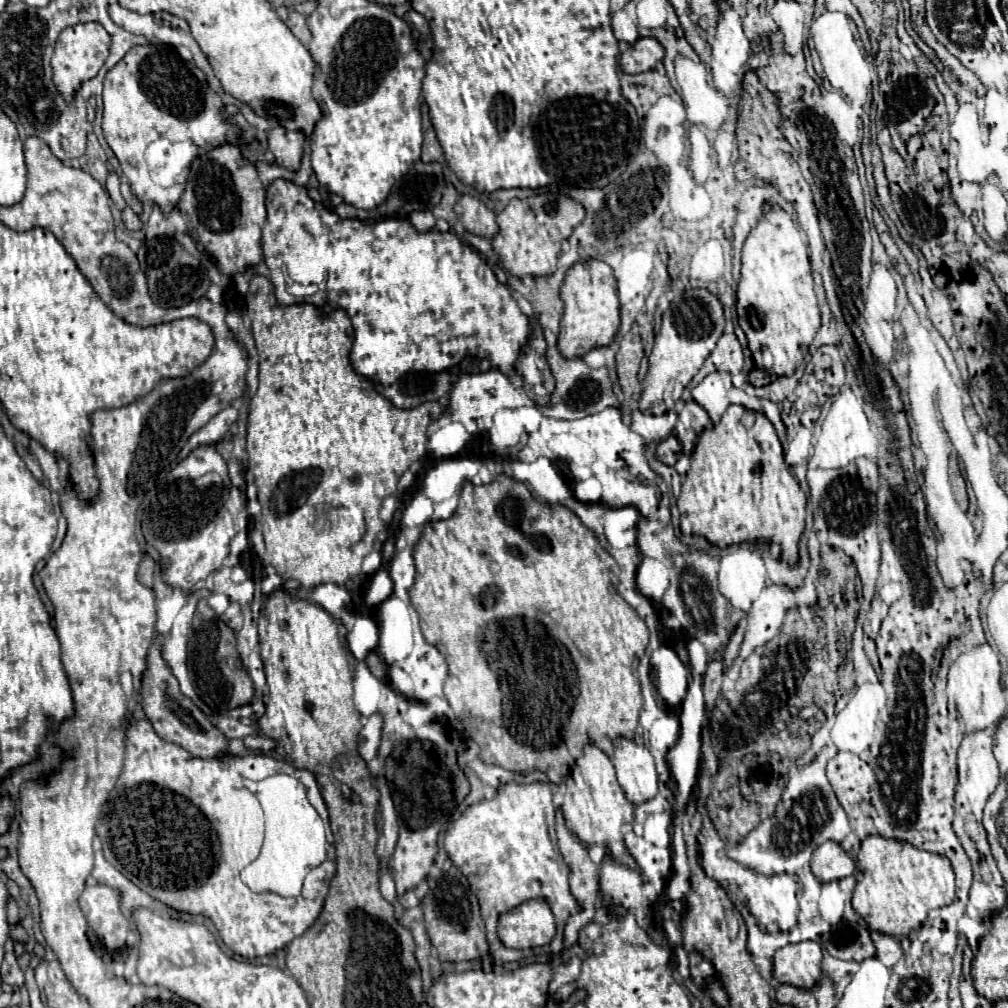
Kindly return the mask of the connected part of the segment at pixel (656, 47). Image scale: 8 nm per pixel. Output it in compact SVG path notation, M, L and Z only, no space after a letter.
M640 37L620 55L620 67L628 75L644 73L654 69L658 61L664 57L664 47L652 37Z

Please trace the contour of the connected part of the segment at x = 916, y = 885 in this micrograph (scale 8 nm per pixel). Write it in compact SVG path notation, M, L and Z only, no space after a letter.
M866 837L858 851L858 865L862 869L862 881L858 881L852 907L868 923L870 929L904 939L920 927L932 909L950 905L954 901L954 873L952 865L942 855L918 851L916 847L884 837Z

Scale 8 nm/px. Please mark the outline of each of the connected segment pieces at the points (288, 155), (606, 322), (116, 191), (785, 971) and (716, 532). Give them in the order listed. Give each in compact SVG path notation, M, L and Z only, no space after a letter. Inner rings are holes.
M278 125L268 133L268 149L272 151L278 165L296 171L300 167L304 139L306 137L300 131L288 131Z
M586 259L576 263L564 279L562 301L564 301L564 317L560 321L558 349L564 357L568 359L582 357L594 347L612 343L620 327L620 305L618 305L616 277L610 265L598 259Z
M110 171L108 177L106 177L106 191L110 193L110 199L114 201L114 205L118 209L124 209L126 207L126 201L124 201L124 197L120 193L120 179L118 179L118 175L114 171Z
M814 941L786 945L774 955L774 979L792 987L814 987L822 977L822 949Z
M730 405L720 423L700 435L690 463L692 467L682 481L682 493L677 500L680 531L684 535L700 535L720 549L744 541L776 543L780 545L782 559L788 565L798 561L798 543L806 527L806 495L784 461L776 429L762 413L746 411L742 405ZM746 413L754 413L754 423L748 429L742 425L742 417Z

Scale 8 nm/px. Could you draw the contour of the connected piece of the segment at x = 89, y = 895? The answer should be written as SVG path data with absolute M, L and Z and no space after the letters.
M106 885L86 887L80 895L80 909L108 951L124 947L128 935L128 921L120 911L120 893Z

